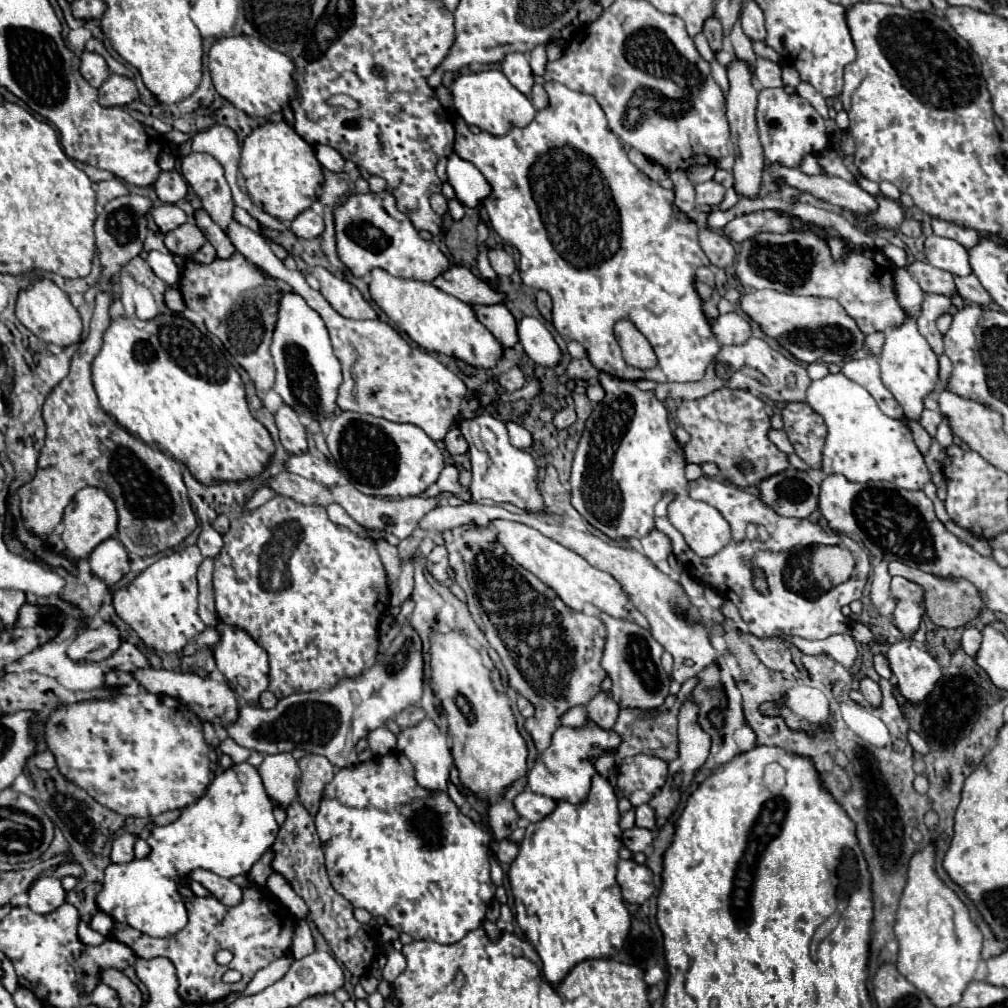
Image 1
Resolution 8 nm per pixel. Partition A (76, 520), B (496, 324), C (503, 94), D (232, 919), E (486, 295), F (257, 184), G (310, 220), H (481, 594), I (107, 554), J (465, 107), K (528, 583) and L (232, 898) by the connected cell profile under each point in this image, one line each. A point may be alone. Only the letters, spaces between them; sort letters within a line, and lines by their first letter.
A
B
C J
D
E
F
G
H K
I
L

